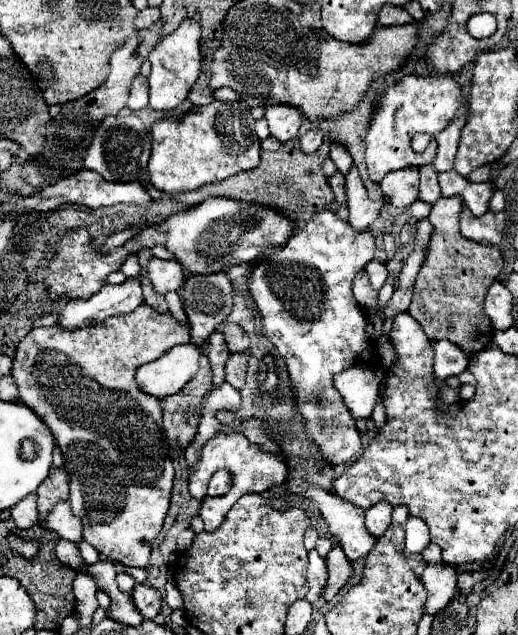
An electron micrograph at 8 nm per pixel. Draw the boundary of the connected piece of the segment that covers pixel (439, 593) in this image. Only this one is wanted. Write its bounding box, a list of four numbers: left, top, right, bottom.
[419,565,457,615]

